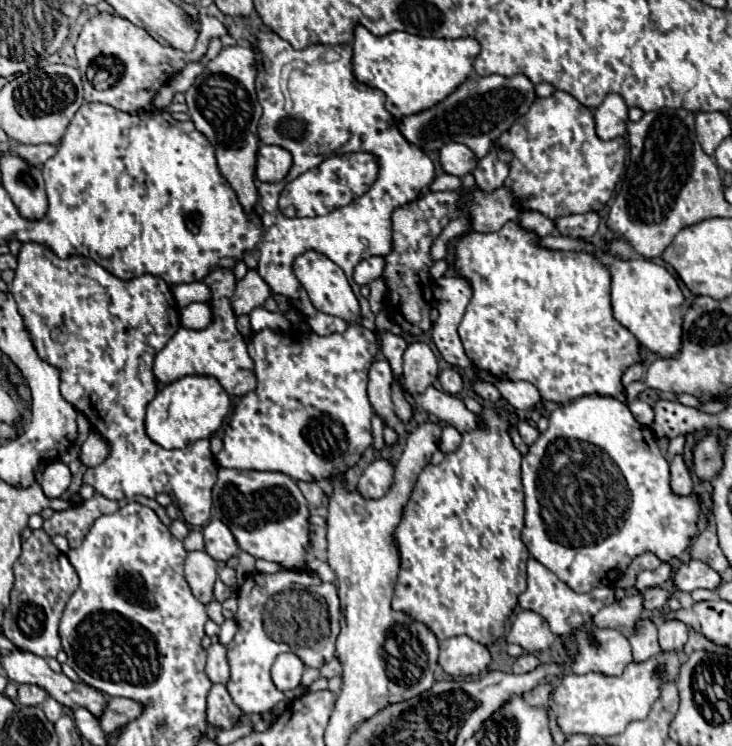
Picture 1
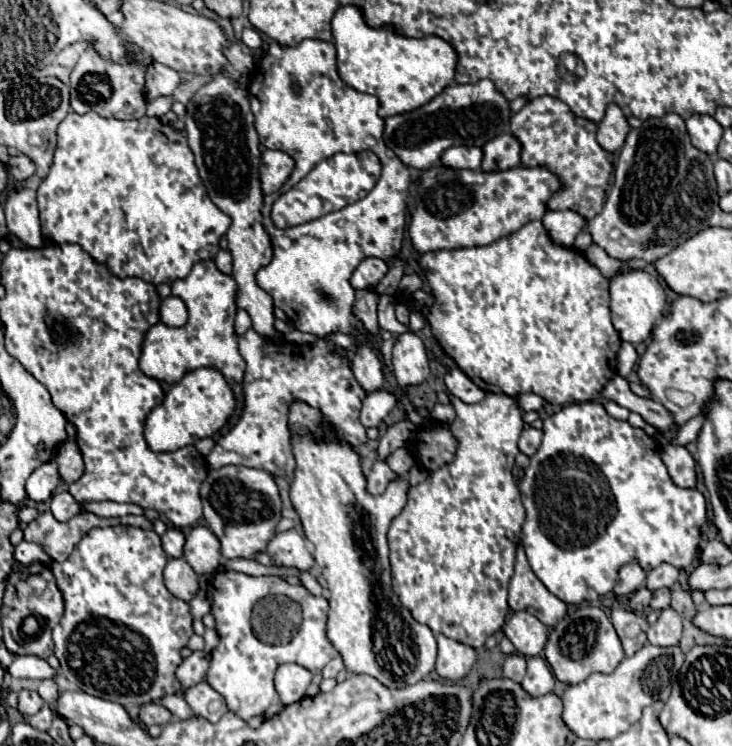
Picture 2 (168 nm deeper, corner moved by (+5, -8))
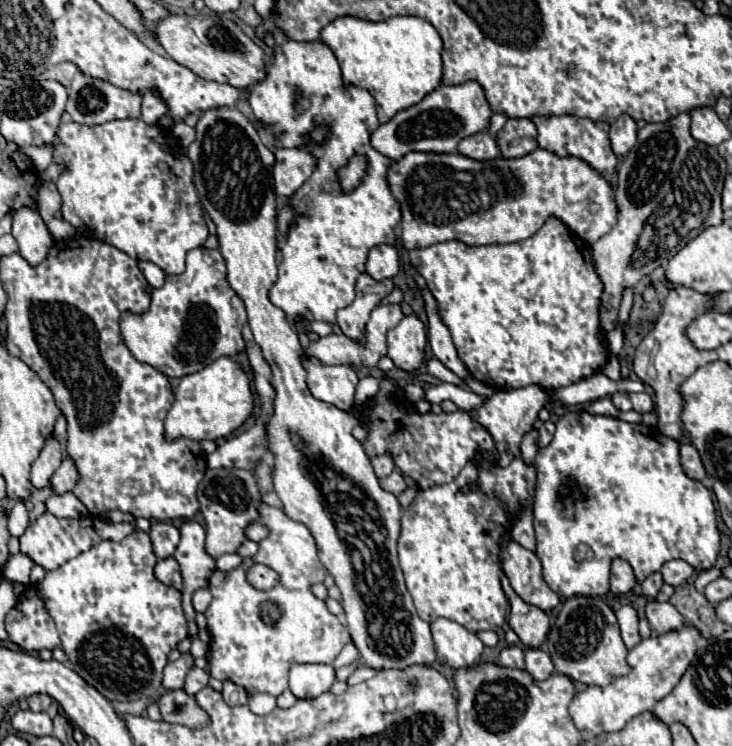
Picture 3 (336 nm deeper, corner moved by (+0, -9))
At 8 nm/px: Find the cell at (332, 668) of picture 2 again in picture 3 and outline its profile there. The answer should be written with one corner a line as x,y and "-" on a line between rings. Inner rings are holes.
352,642
348,644
348,646
344,646
344,650
338,654
338,658
334,660
334,668
340,668
340,666
346,666
346,664
352,664
352,662
356,662
356,658
358,658
358,650
356,650
356,646
352,646

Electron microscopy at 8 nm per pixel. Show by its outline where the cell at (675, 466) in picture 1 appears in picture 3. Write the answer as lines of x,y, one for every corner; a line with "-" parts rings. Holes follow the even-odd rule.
680,444
680,456
682,456
682,466
684,466
684,472
694,478
694,480
704,480
706,478
706,470
702,466
702,460
700,460
700,454
698,450
692,446
692,444

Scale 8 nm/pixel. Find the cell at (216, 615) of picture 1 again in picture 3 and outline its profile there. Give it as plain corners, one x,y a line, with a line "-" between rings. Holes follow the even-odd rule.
200,588
196,590
194,598
192,598
192,606
196,612
204,612
212,602
212,594
208,594
208,588

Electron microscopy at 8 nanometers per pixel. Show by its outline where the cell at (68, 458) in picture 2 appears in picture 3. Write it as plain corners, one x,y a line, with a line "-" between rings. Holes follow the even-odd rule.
64,458
60,468
52,474
50,478
50,488
54,494
66,494
70,490
74,490
78,482
78,470
76,470
76,464
72,462
72,458

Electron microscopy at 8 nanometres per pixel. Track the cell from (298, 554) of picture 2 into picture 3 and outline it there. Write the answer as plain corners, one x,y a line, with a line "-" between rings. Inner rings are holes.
260,502
260,514
258,520
266,530
268,536
258,542
258,552
252,558
244,558
244,562
230,570
214,570
210,576
210,592
212,592
212,604
204,612
210,632
210,674
218,680
232,680
238,686
244,686
248,694
268,692
272,696
280,696
288,686
288,670
296,662
316,662
316,664
332,664
334,658
340,654
340,650
352,640
348,634
348,628
328,612
324,600
318,600
312,594
312,584
322,582
326,572
318,560
316,542
310,534
310,530
292,518
288,518
280,508
272,508
264,502
-
254,562
266,564
272,570
280,574
280,584
274,586
268,592
260,592
254,586
246,582
246,568

